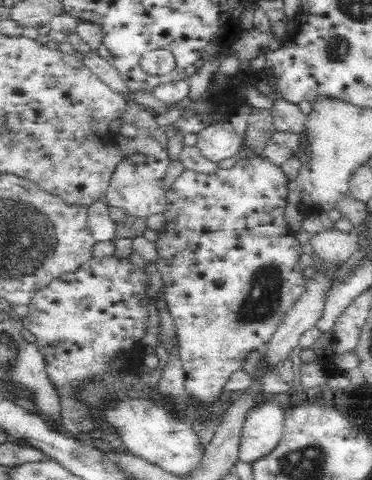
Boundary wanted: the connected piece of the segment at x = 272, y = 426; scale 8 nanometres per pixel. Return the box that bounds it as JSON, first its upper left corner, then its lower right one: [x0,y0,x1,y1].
[239,403,284,463]

